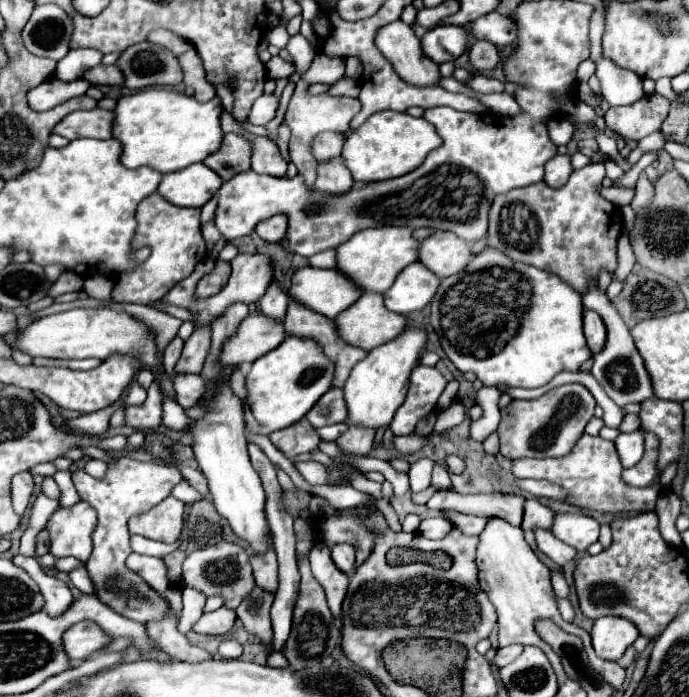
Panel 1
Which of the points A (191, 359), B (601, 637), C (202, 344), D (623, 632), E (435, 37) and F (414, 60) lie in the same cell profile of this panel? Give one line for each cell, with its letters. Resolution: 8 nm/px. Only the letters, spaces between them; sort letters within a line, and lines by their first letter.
A C
B D
E
F

